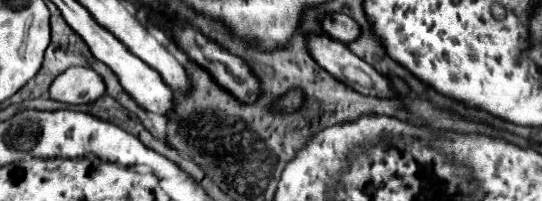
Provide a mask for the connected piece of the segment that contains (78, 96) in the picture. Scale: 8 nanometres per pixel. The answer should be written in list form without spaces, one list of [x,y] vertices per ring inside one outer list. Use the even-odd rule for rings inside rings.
[[[70,67],[50,85],[50,99],[68,105],[94,103],[106,93],[102,77],[88,67]]]

